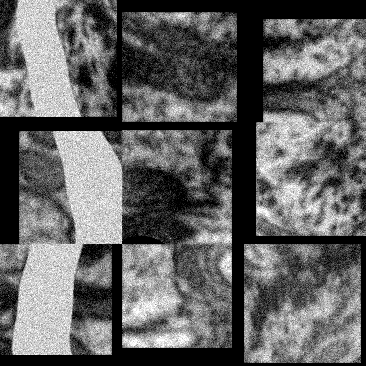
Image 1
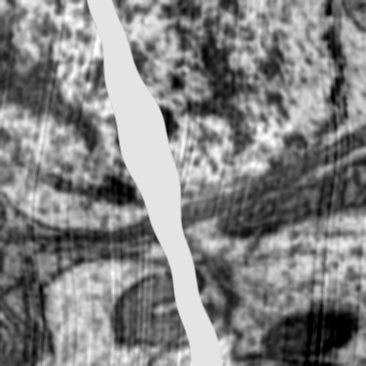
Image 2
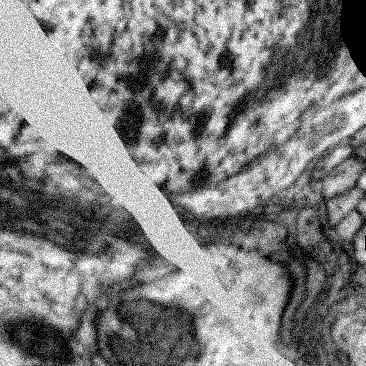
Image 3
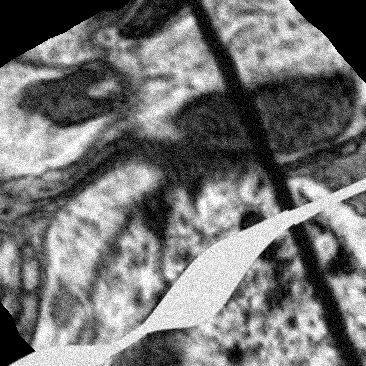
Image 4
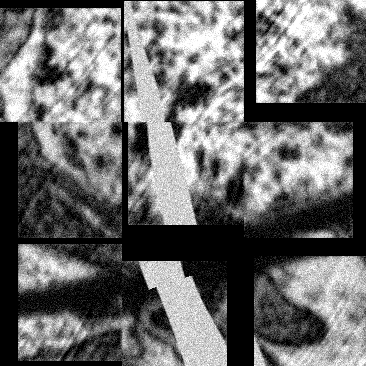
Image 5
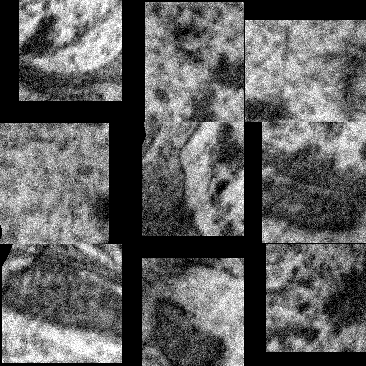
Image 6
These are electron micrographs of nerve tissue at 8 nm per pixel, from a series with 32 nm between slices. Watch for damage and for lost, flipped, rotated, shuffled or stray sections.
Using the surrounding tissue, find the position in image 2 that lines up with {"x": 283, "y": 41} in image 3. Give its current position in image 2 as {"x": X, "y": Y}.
{"x": 40, "y": 59}

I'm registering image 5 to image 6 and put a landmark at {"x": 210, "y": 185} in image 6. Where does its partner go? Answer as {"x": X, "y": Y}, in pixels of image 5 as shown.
{"x": 30, "y": 109}

